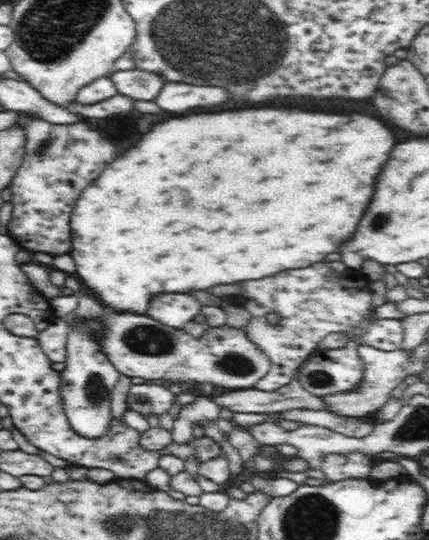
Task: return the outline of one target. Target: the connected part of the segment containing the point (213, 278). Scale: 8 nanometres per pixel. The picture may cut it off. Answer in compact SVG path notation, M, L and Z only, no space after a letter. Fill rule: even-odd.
M244 109L244 111L226 111L226 113L198 113L188 117L176 117L154 125L144 133L142 141L118 155L106 171L98 177L98 183L92 182L86 187L70 215L69 231L72 234L72 249L69 255L74 261L74 272L69 276L75 286L88 287L90 292L104 309L113 312L146 313L156 295L162 293L192 293L212 289L214 285L230 285L250 279L262 279L266 275L276 275L284 269L300 269L322 261L324 255L336 251L336 243L346 239L372 193L372 183L388 153L394 145L394 135L380 121L360 115L360 113L330 113L330 111L294 111L294 109Z

